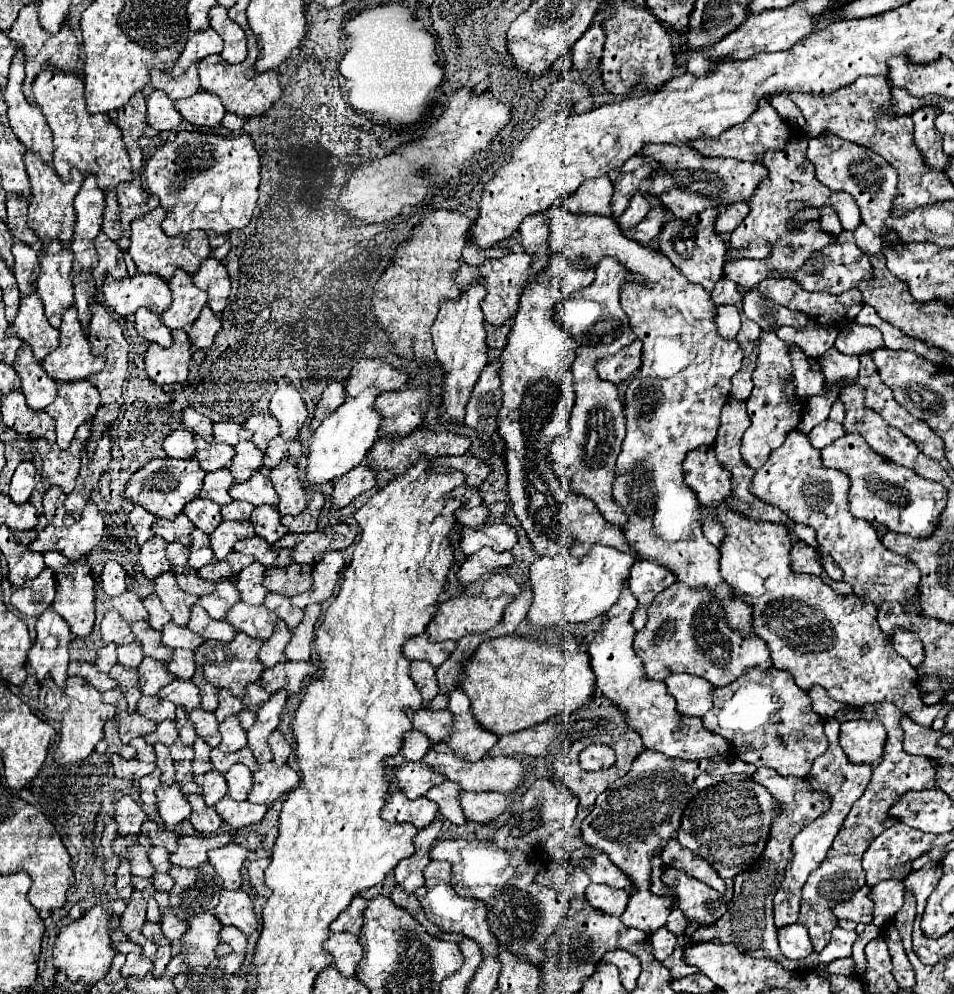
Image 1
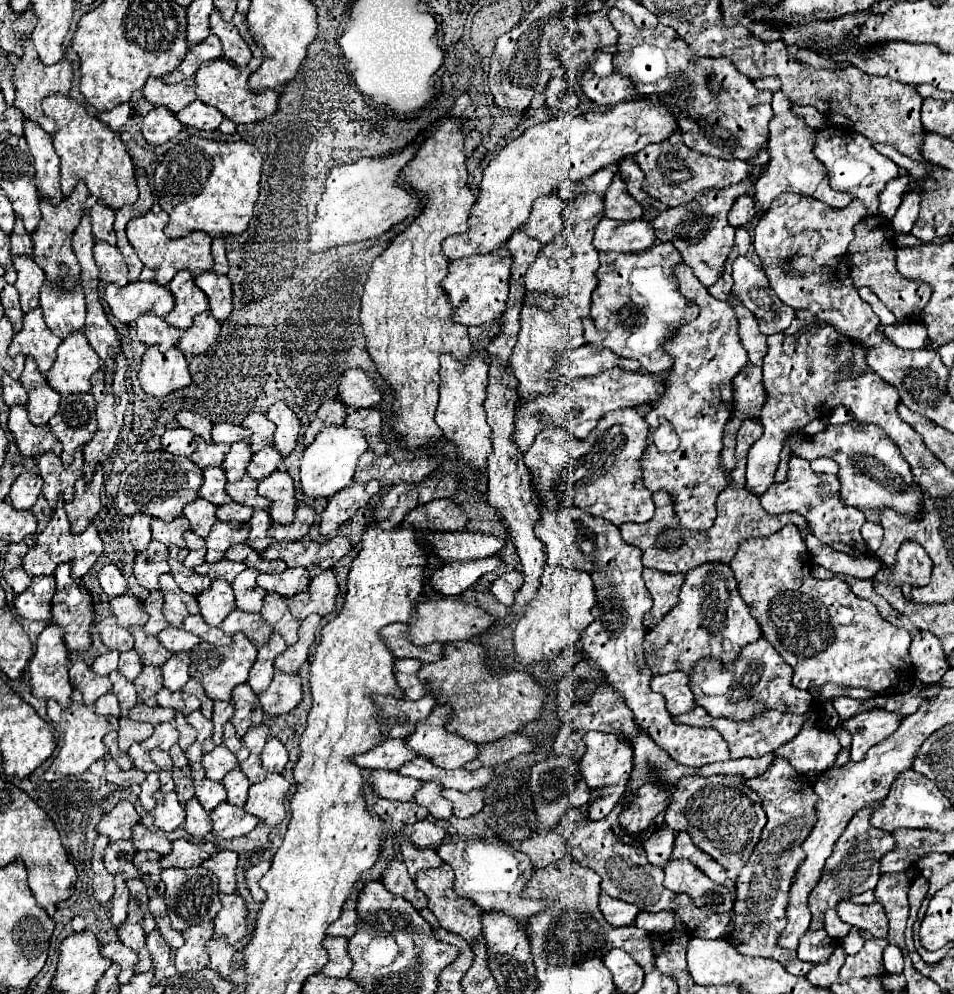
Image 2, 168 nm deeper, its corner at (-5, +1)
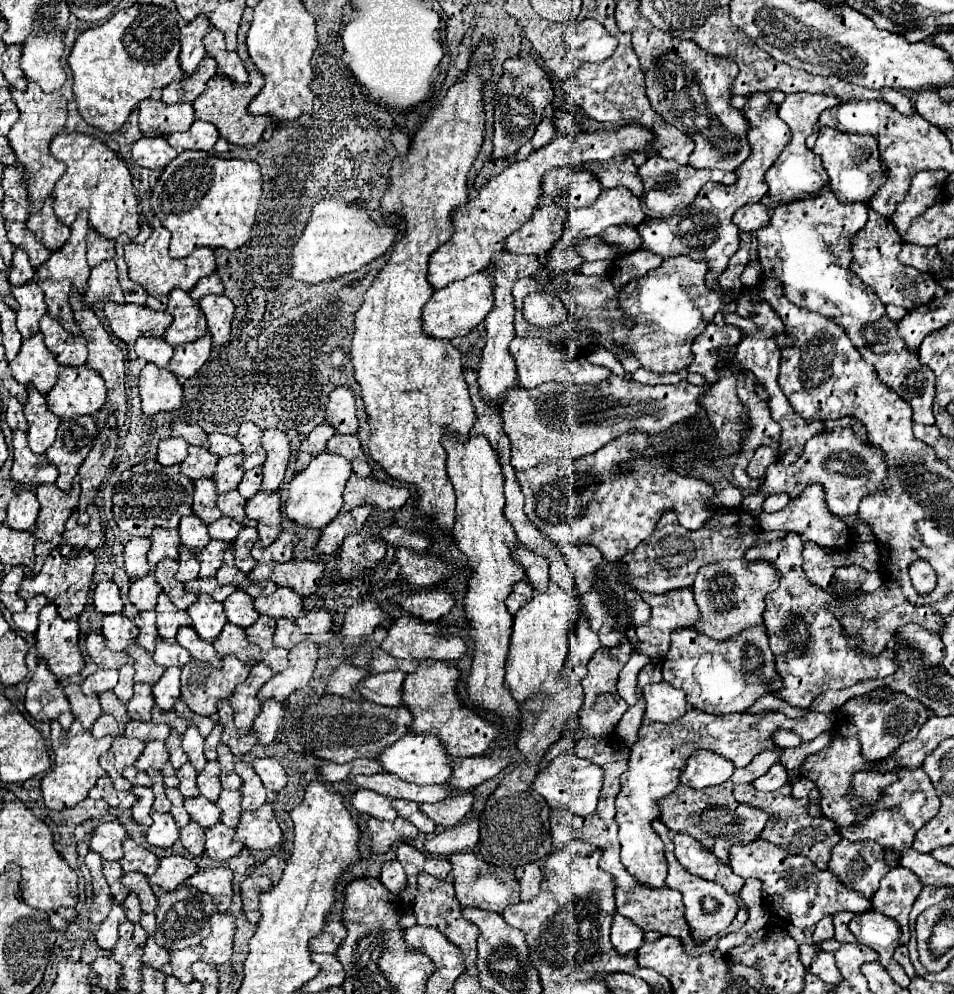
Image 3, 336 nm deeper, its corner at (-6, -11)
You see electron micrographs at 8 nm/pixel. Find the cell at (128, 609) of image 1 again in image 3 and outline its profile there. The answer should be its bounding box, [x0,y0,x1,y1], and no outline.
[102,612,136,652]

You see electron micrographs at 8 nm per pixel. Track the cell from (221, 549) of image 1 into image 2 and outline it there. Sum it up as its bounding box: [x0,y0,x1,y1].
[205,522,247,564]

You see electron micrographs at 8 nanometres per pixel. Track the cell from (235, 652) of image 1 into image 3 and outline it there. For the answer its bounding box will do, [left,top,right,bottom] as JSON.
[182,656,250,716]

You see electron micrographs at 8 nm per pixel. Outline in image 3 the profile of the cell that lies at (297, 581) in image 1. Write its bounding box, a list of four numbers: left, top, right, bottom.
[254,588,304,618]

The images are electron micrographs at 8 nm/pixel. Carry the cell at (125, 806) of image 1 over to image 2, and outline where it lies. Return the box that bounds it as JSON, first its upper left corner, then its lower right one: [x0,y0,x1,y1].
[97,802,139,842]

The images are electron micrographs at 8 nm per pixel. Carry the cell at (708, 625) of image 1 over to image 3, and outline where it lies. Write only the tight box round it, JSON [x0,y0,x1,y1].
[690,560,778,640]

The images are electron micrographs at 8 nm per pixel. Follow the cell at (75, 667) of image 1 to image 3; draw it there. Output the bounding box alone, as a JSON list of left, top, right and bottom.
[64,684,102,730]

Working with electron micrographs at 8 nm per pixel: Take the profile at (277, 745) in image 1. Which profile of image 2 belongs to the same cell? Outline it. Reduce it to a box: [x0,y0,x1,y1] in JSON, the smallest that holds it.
[261,738,287,774]

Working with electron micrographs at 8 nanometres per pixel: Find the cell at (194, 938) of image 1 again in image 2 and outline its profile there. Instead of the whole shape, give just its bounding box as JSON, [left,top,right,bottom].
[175,922,213,972]

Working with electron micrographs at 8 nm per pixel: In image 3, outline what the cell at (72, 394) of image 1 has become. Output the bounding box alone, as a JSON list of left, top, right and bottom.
[46,416,96,490]

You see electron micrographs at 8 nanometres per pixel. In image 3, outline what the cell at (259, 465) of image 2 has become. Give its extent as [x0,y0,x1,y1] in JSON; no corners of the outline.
[238,466,262,498]

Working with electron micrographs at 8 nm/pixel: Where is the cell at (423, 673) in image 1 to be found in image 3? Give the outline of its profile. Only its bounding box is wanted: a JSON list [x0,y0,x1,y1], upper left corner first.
[356,670,404,706]

